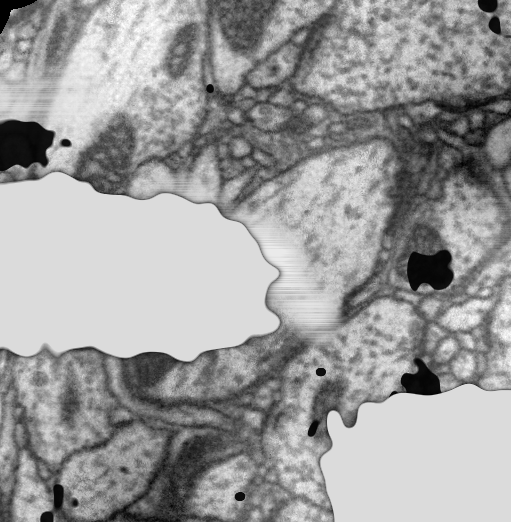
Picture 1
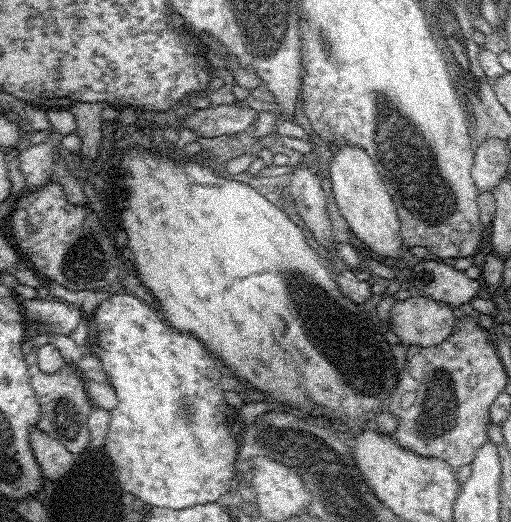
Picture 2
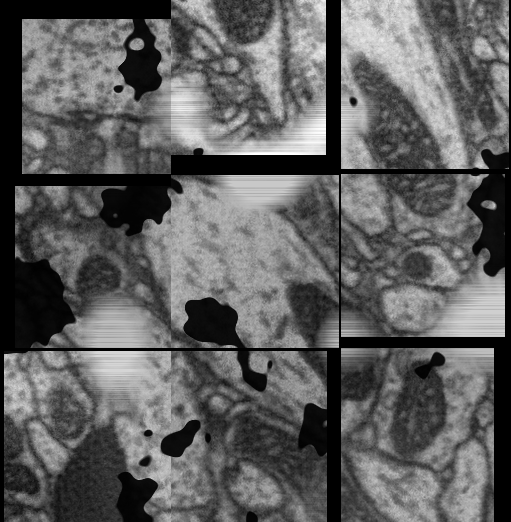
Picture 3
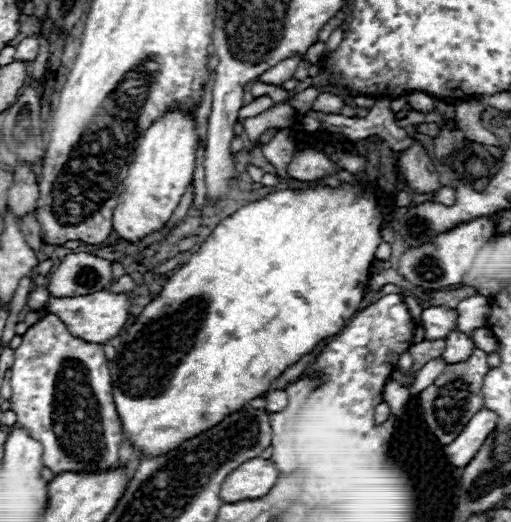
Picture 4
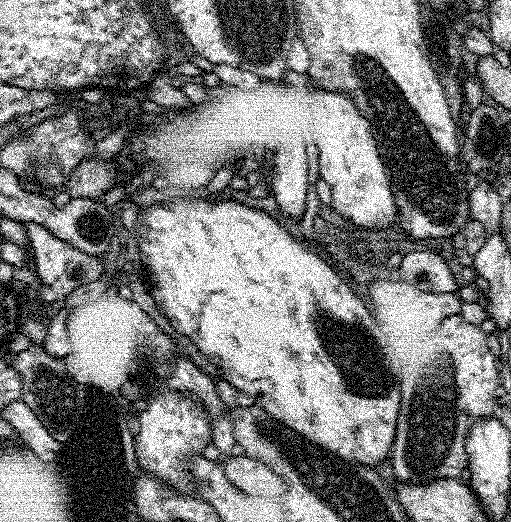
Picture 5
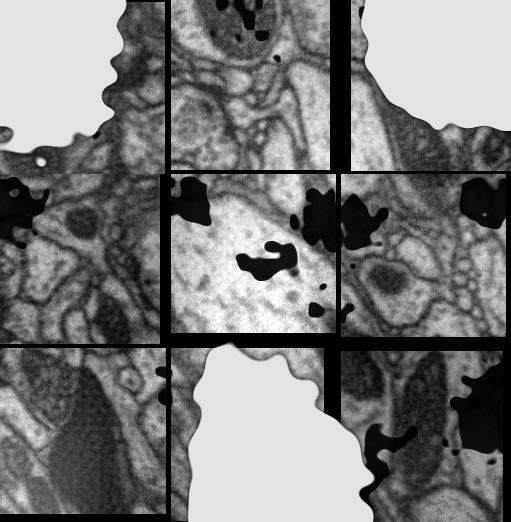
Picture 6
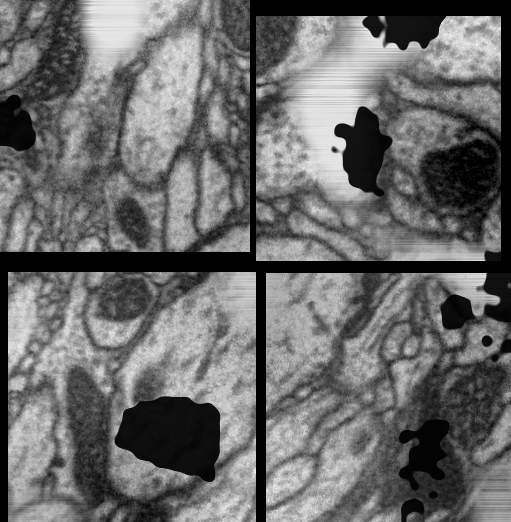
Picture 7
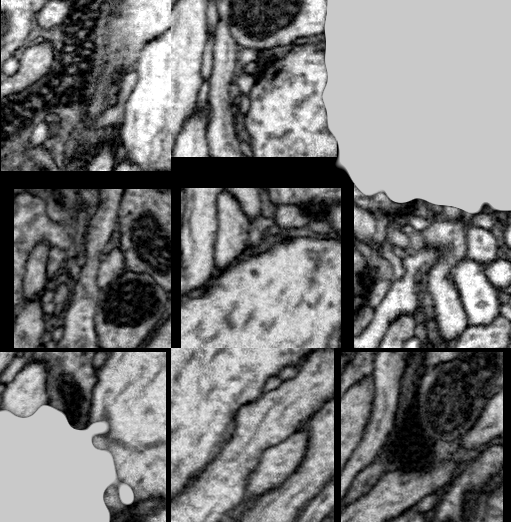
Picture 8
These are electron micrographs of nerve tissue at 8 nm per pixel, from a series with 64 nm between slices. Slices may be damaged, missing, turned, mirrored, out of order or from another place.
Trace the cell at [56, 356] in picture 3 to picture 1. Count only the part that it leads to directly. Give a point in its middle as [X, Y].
[464, 366]

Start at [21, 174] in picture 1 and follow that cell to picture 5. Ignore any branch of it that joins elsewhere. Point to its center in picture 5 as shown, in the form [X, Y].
[484, 202]

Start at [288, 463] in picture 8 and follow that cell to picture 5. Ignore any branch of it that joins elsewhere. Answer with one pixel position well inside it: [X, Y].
[254, 478]

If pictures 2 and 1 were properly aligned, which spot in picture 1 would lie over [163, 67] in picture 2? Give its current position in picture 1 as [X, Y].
[347, 67]

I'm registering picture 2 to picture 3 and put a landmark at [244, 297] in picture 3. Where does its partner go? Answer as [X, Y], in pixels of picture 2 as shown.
[246, 296]

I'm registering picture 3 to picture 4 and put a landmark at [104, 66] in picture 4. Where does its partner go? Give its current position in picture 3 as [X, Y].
[404, 60]

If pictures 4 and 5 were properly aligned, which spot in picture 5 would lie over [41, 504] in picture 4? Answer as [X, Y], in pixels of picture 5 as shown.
[469, 504]

